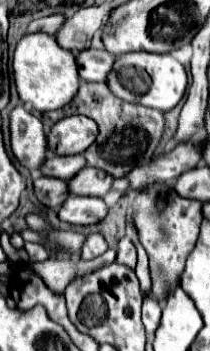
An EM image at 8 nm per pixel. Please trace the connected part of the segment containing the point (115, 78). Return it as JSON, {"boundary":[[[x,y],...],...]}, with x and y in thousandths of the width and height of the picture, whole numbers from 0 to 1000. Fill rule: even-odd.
{"boundary":[[[662,145],[662,151],[576,157],[548,174],[538,202],[510,219],[510,236],[519,236],[529,259],[557,276],[576,276],[586,288],[690,299],[690,305],[729,305],[729,311],[757,311],[757,316],[786,322],[786,316],[814,316],[881,276],[881,259],[890,259],[890,202],[805,151],[795,157],[748,157],[748,151]]]}

